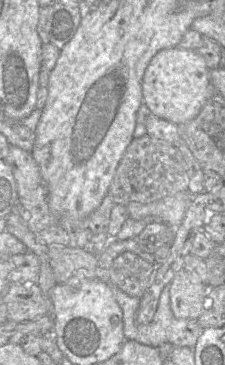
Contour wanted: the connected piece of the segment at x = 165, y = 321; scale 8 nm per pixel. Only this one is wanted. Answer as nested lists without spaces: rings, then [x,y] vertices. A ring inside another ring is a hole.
[[[110,281],[108,284],[111,286],[115,299],[123,312],[124,337],[126,340],[135,340],[152,347],[159,347],[167,342],[175,347],[195,347],[196,341],[204,329],[199,325],[198,319],[179,319],[174,316],[170,306],[170,284],[163,288],[156,313],[152,321],[146,325],[139,324],[136,320],[140,298],[126,294],[112,285]]]

